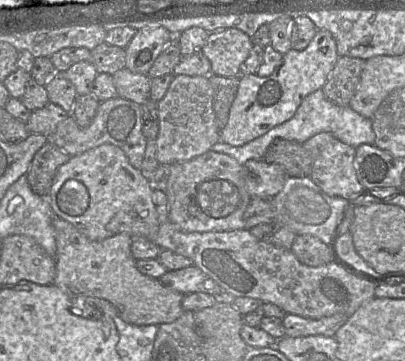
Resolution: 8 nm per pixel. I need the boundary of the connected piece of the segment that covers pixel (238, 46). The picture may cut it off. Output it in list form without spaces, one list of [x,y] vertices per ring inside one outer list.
[[[238,29],[209,33],[202,53],[209,60],[211,74],[220,77],[239,77],[244,61],[253,47],[252,38]]]

